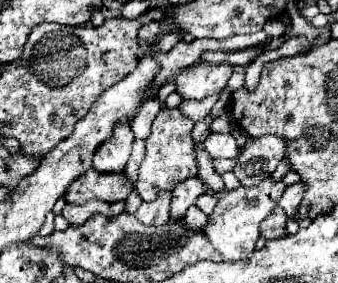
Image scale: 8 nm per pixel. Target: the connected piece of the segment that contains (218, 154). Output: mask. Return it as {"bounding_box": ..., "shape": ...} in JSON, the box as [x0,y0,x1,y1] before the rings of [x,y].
{"bounding_box":[203,132,237,158],"shape":[[[211,132],[205,138],[203,146],[205,146],[205,150],[213,158],[235,158],[237,156],[237,142],[235,142],[233,134],[217,134],[217,132]]]}

